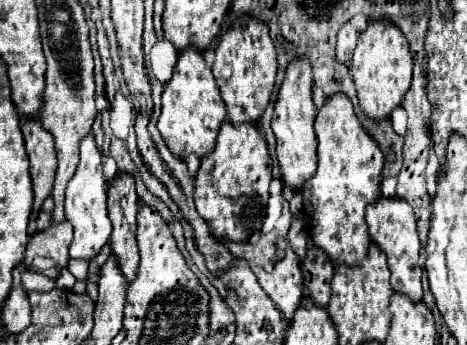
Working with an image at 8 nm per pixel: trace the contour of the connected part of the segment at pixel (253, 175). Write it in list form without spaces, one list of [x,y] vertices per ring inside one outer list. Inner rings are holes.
[[[223,122],[217,134],[215,150],[201,158],[199,172],[195,176],[195,206],[207,220],[215,238],[241,242],[255,234],[263,220],[269,200],[271,182],[271,156],[267,142],[255,124],[245,122],[235,126]]]

